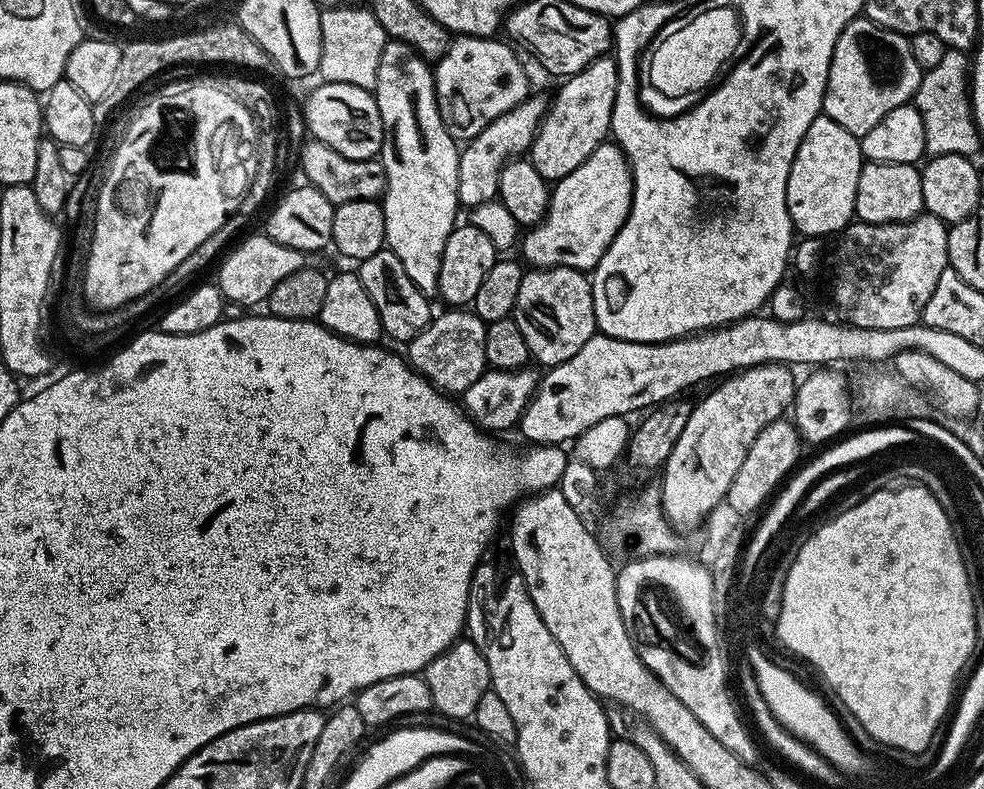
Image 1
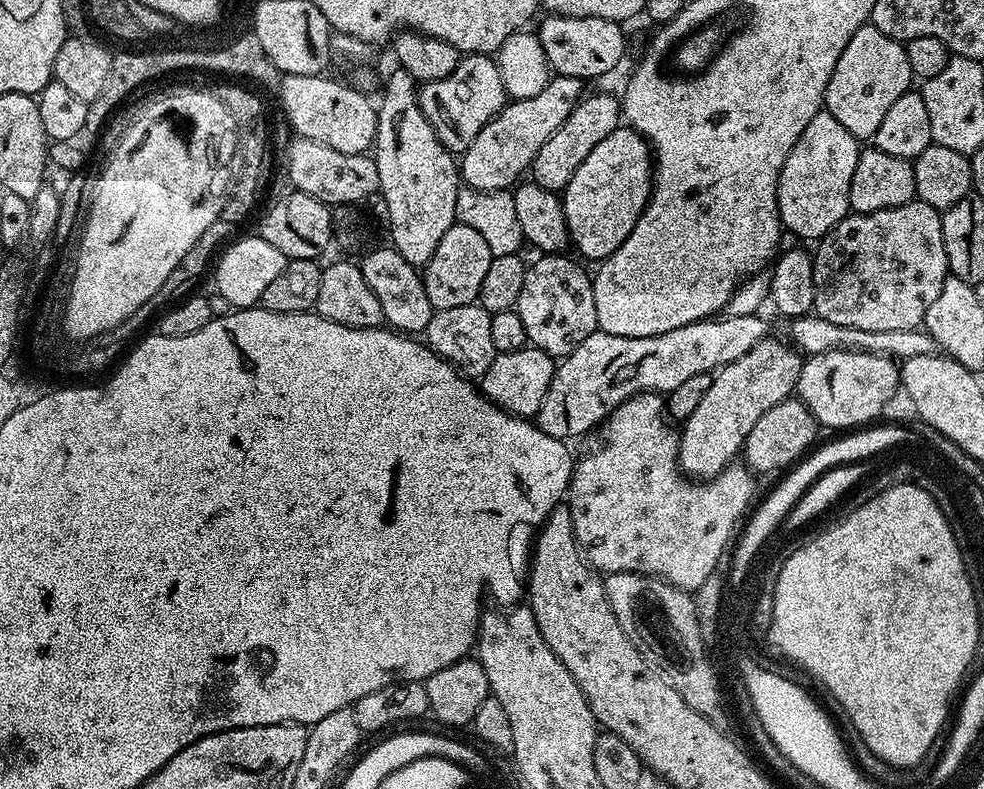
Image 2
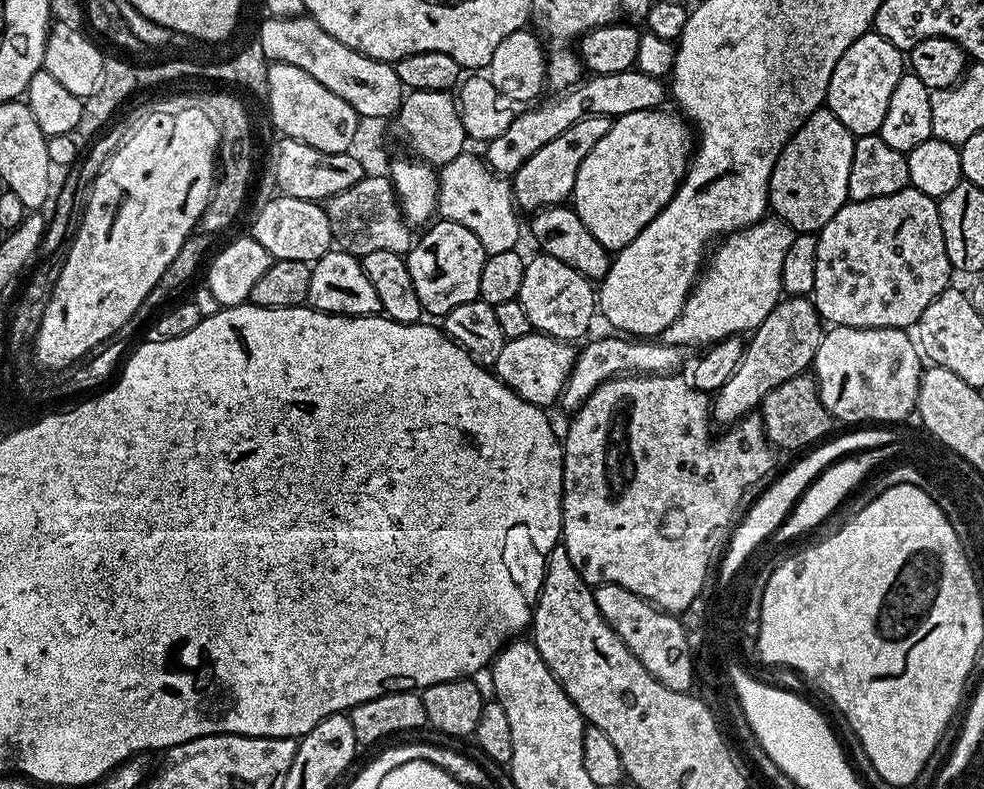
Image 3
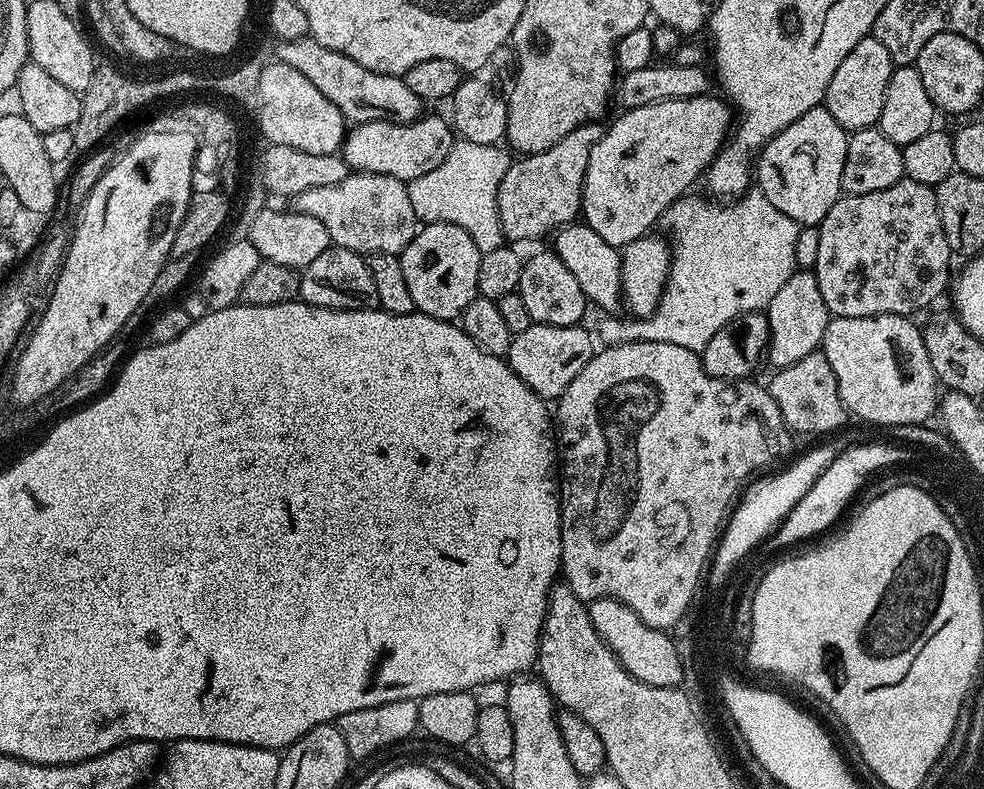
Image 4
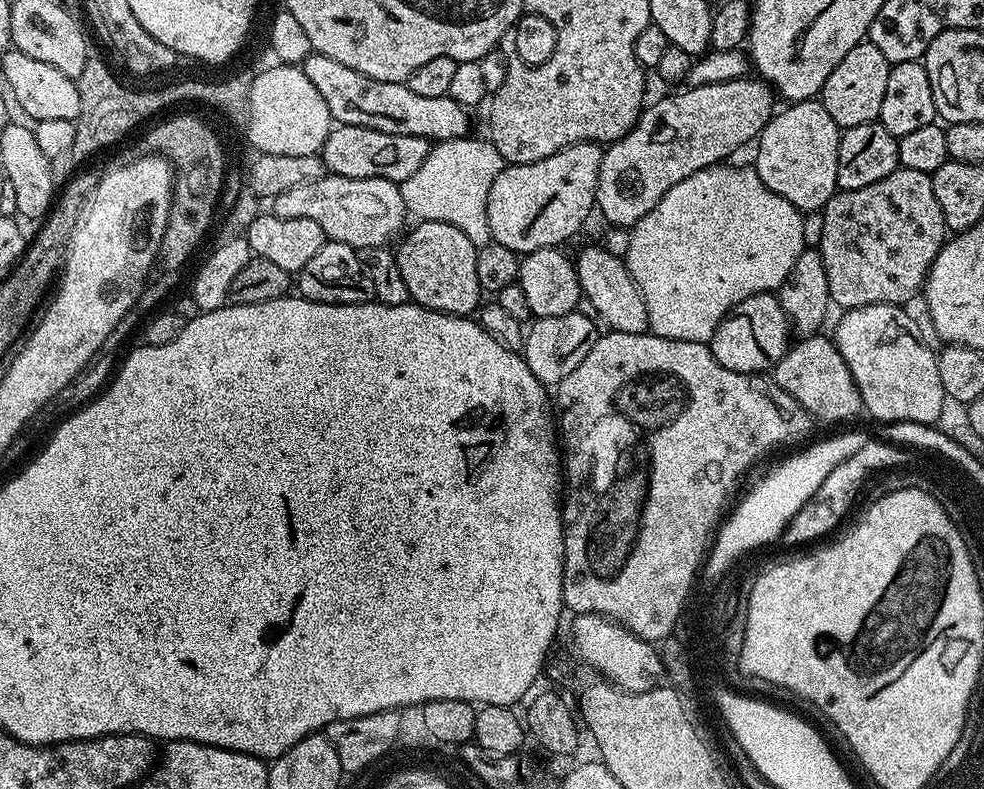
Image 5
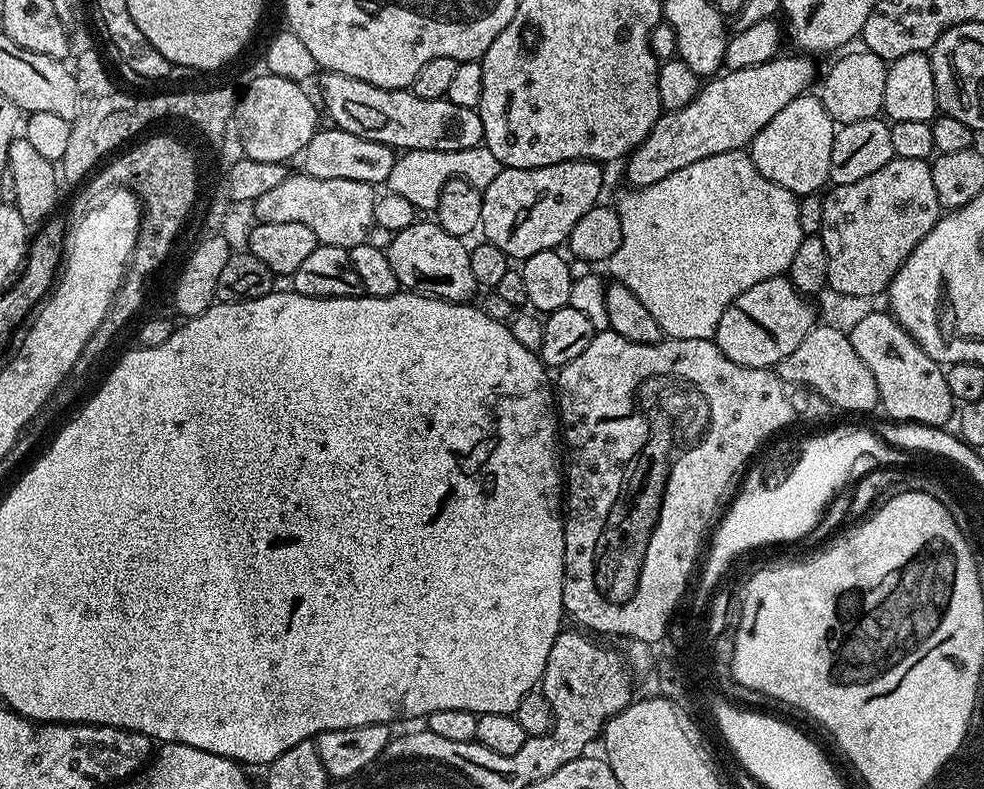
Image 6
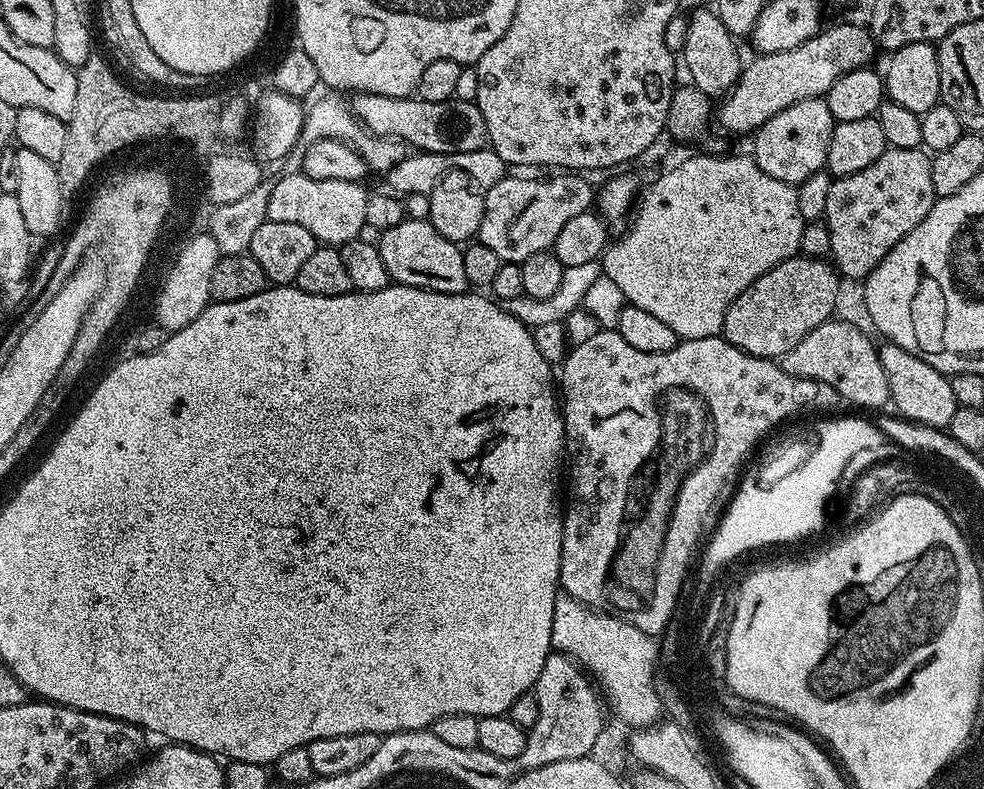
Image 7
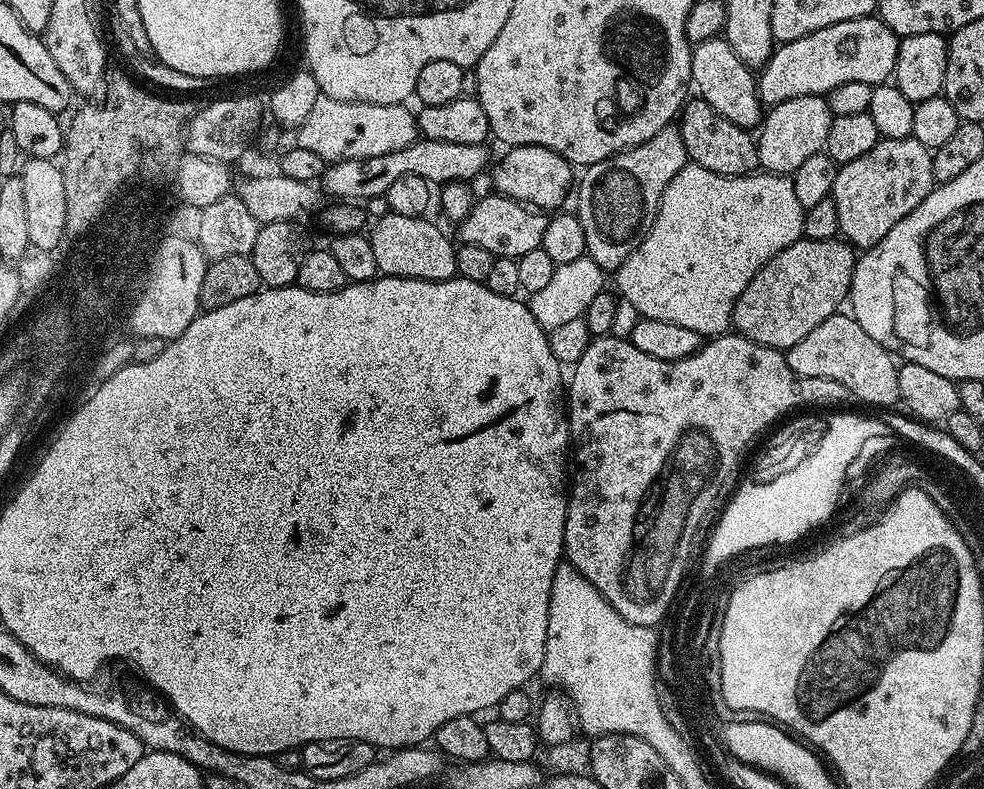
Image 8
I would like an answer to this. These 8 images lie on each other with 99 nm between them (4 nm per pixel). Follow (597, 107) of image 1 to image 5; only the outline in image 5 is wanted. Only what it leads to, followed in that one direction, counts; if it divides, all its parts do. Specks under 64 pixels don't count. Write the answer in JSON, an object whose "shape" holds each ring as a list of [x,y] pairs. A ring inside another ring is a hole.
{"shape":[[[571,144],[569,148],[558,150],[558,154],[550,154],[550,158],[542,158],[538,162],[508,164],[498,178],[494,178],[494,186],[490,186],[490,198],[486,202],[486,218],[490,218],[493,241],[518,254],[564,246],[596,208],[596,187],[603,157],[601,145]]]}

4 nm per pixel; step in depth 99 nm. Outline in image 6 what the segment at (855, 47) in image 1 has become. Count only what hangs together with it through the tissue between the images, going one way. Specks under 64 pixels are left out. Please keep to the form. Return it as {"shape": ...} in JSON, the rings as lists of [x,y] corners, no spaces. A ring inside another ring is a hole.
{"shape":[[[867,50],[860,52],[845,51],[845,56],[837,55],[828,73],[819,81],[818,95],[826,114],[832,123],[839,126],[850,122],[862,122],[866,118],[877,118],[883,113],[886,98],[886,74],[888,64],[878,54]],[[848,52],[848,53],[847,53]],[[840,56],[840,57],[839,57]]]}

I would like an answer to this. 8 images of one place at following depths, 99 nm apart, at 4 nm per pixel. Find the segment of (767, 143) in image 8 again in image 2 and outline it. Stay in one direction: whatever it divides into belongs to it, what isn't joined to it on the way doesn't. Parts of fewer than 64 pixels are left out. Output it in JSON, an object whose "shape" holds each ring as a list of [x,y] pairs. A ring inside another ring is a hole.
{"shape":[[[826,110],[814,114],[806,130],[798,134],[798,142],[794,142],[786,162],[782,162],[776,187],[781,225],[813,242],[829,235],[838,221],[849,215],[850,178],[854,178],[854,166],[858,166],[861,151],[861,141],[834,114]]]}

